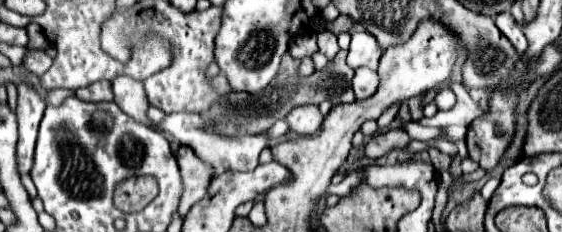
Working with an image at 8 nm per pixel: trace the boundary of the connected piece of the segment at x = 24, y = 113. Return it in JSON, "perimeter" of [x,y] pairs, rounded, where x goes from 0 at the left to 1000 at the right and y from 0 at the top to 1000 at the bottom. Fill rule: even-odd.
{"perimeter":[[[34,366],[30,392],[34,392],[28,491],[34,539],[30,703],[34,703],[34,746],[52,746],[59,716],[66,556],[80,478],[80,435],[52,366]]]}

